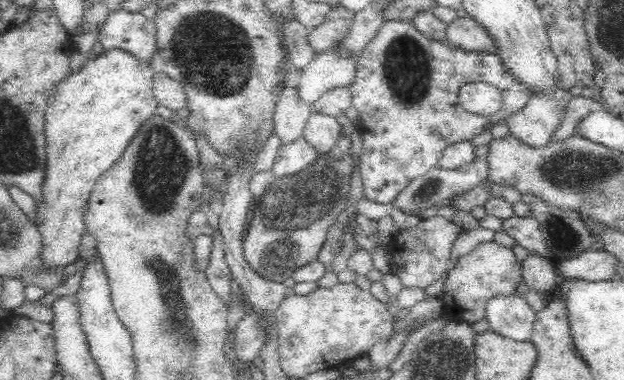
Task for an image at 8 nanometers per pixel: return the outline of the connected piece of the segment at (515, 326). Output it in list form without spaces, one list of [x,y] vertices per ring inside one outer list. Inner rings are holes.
[[[495,294],[485,304],[485,318],[489,330],[516,341],[530,340],[535,311],[527,303],[525,294]]]

